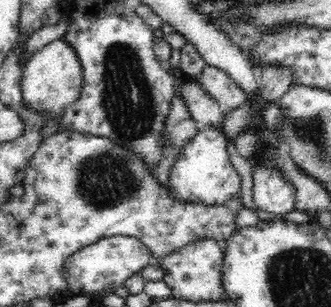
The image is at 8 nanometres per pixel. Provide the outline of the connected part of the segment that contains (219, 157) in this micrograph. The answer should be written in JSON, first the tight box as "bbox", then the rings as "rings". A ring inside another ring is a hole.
{"bbox":[169,127,241,205],"rings":[[[206,127],[195,130],[192,138],[182,146],[175,158],[169,176],[170,195],[180,201],[200,201],[204,205],[229,201],[234,194],[241,194],[240,176],[230,163],[227,139],[220,128]]]}

